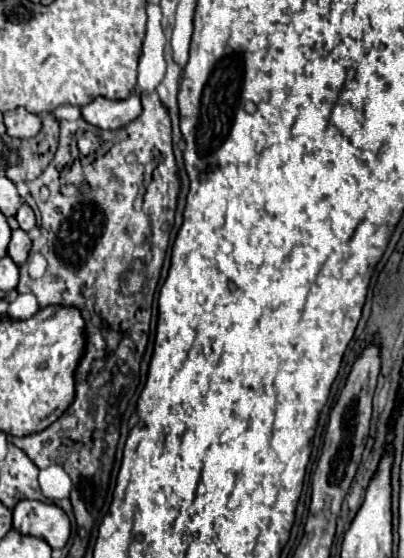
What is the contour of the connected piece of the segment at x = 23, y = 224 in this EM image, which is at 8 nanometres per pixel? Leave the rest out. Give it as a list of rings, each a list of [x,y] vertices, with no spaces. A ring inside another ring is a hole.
[[[22,204],[22,206],[20,206],[20,210],[18,210],[18,214],[16,214],[16,220],[18,220],[18,224],[20,224],[20,228],[22,228],[24,232],[30,232],[30,230],[36,226],[34,212],[32,212],[32,208],[30,208],[28,204]]]

